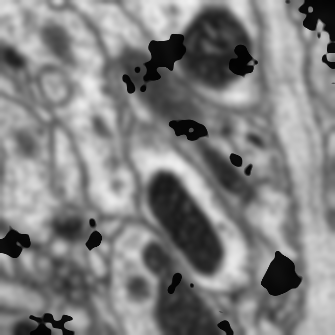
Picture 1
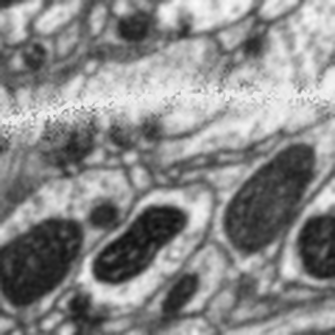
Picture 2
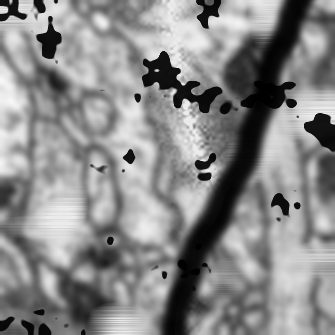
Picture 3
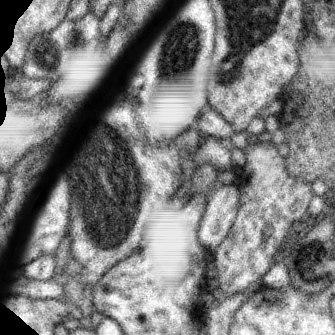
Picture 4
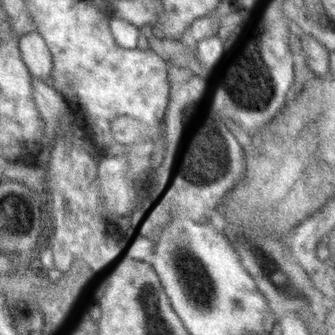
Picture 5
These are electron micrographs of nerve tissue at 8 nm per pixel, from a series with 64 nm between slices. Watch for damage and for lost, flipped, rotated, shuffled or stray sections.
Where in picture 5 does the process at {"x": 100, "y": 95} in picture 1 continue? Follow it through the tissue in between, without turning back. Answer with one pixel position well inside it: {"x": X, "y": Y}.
{"x": 101, "y": 80}

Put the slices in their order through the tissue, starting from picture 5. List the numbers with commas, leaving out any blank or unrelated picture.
5, 4, 2, 3, 1

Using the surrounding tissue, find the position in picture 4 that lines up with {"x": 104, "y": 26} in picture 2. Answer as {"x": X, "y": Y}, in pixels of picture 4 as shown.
{"x": 330, "y": 243}

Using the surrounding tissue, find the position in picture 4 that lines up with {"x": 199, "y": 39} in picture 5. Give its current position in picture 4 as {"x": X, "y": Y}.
{"x": 44, "y": 281}

